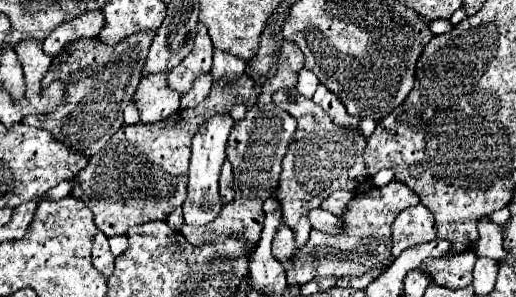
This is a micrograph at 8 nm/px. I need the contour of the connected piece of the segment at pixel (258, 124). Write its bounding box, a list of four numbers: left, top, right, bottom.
[180,41,304,245]

